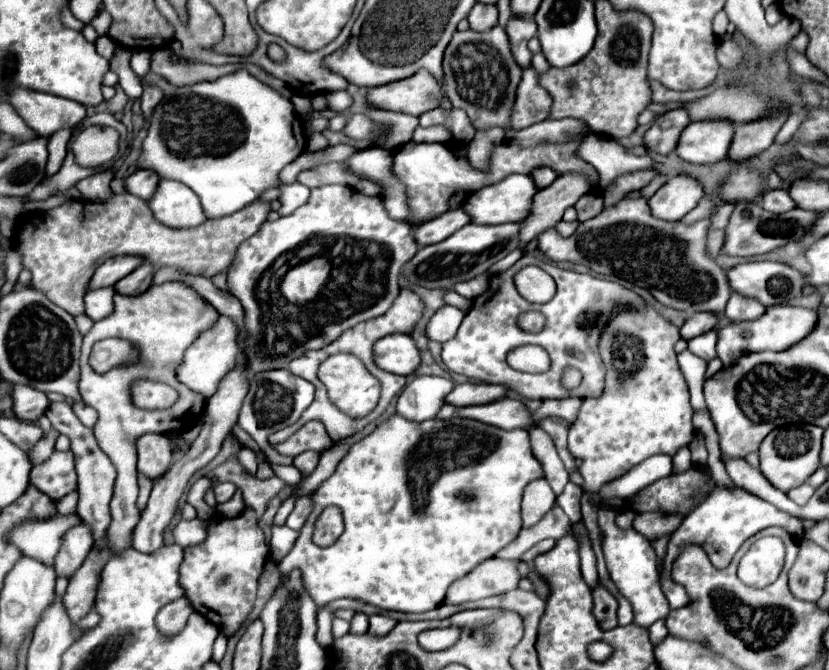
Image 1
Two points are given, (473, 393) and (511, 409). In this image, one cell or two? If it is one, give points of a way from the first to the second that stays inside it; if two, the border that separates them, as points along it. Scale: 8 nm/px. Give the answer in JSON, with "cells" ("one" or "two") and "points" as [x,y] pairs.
{"cells":"two","points":[[458,408],[478,404],[489,404],[490,402],[500,400],[500,398],[505,398],[508,395]]}

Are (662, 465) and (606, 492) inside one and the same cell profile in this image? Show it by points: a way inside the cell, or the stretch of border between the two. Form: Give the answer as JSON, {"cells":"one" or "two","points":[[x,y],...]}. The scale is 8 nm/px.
{"cells":"one","points":[[635,478]]}

